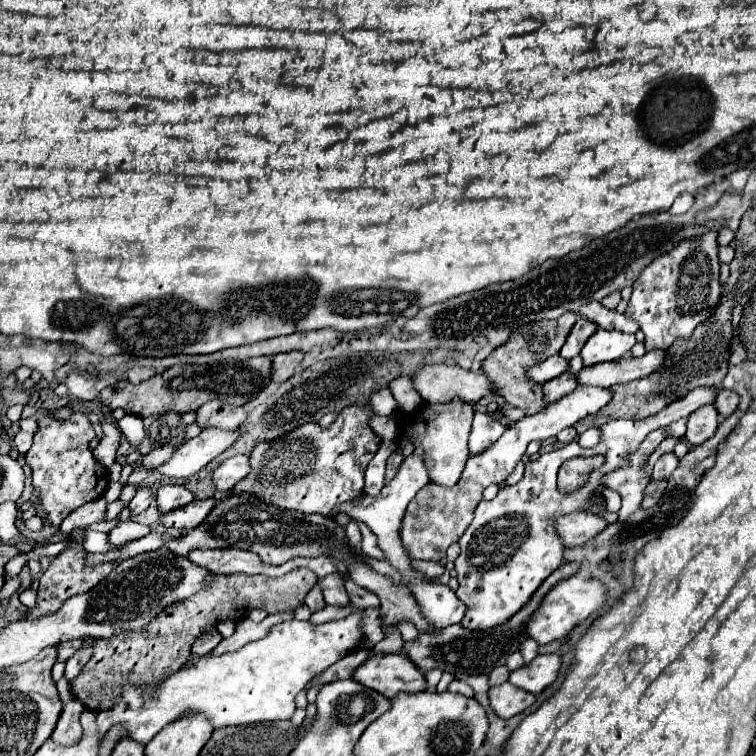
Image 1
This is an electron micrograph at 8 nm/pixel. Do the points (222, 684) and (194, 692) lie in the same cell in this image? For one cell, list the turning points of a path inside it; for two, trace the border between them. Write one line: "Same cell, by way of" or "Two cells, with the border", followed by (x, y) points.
Same cell, by way of (208, 693)

